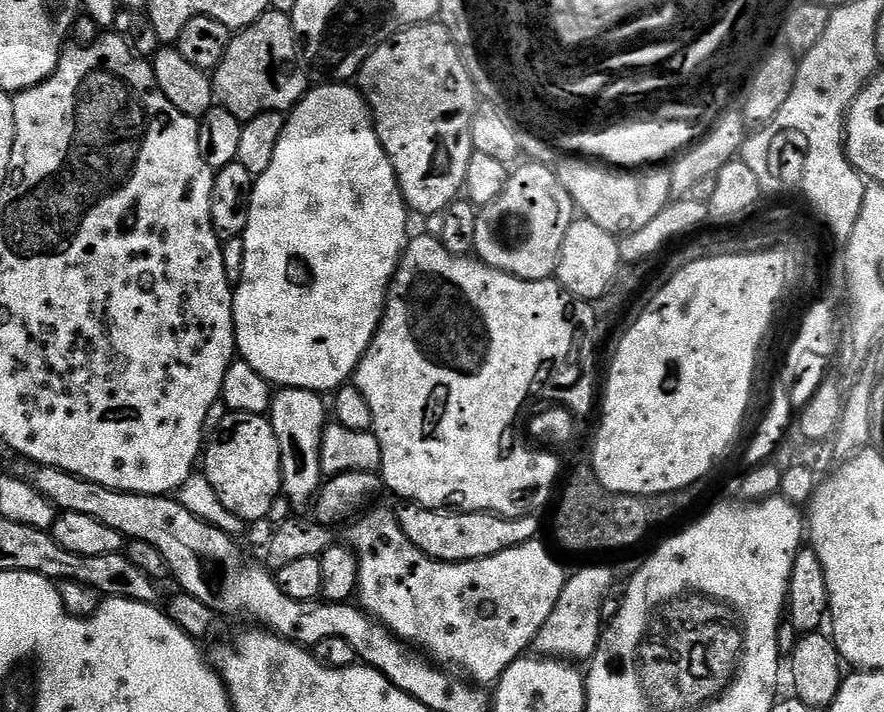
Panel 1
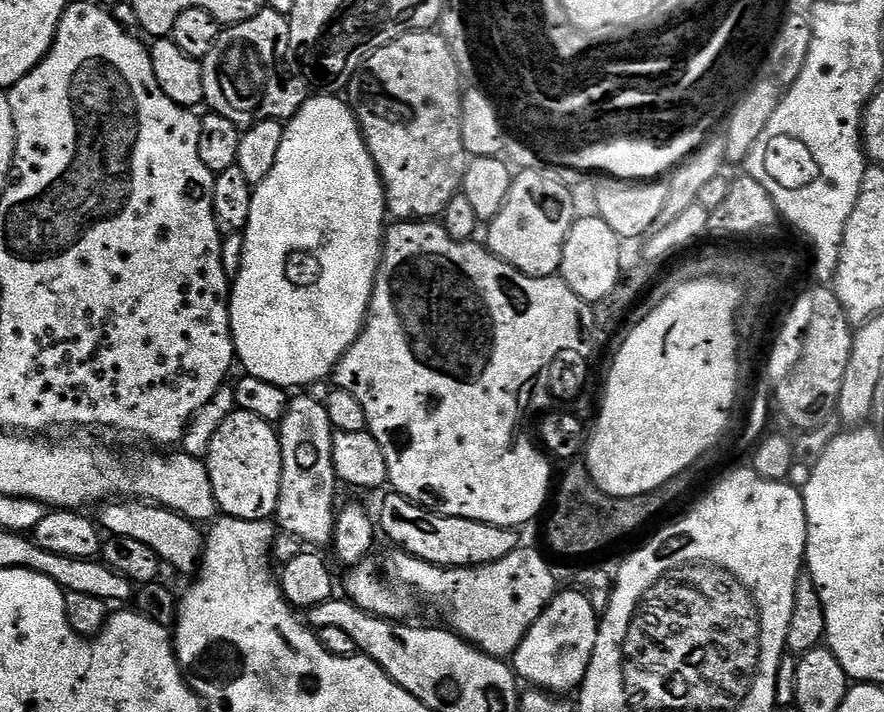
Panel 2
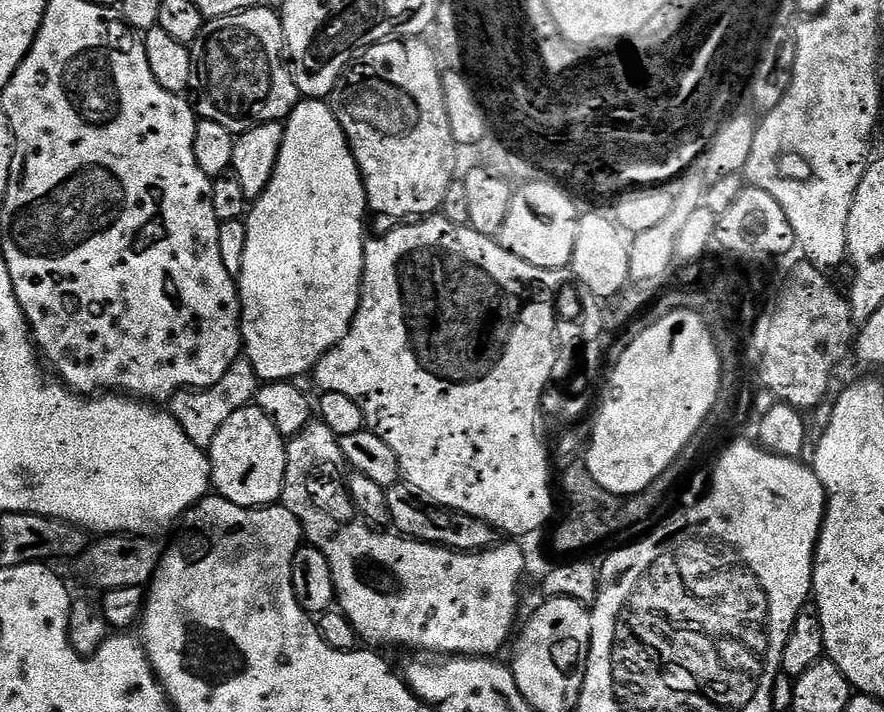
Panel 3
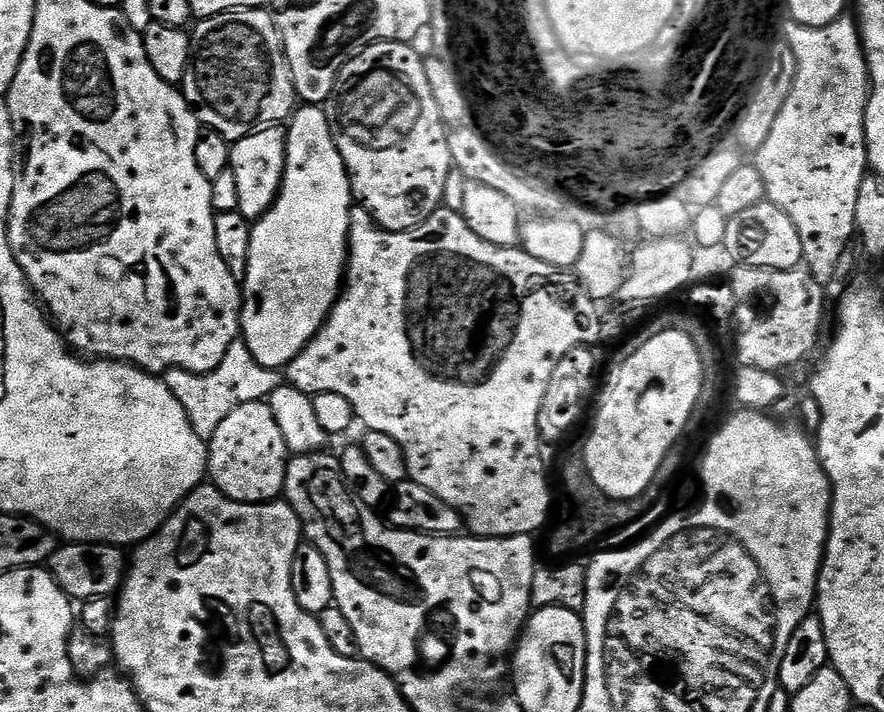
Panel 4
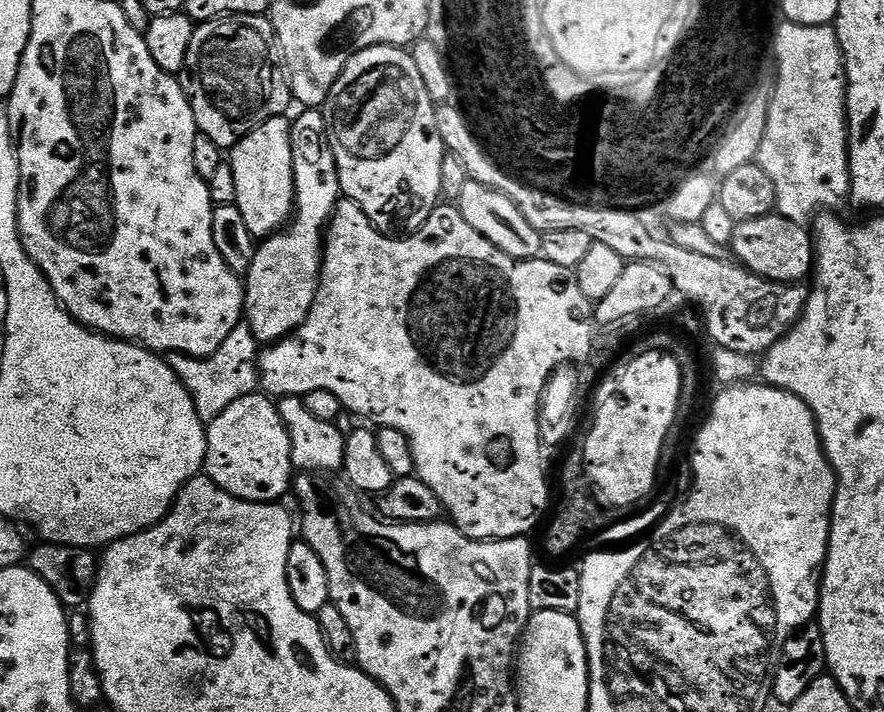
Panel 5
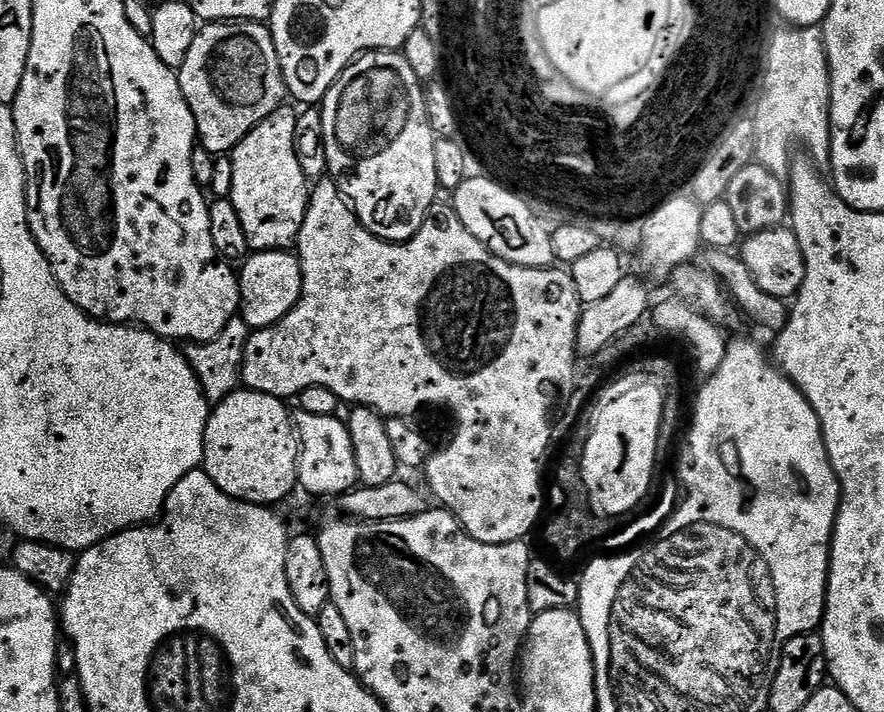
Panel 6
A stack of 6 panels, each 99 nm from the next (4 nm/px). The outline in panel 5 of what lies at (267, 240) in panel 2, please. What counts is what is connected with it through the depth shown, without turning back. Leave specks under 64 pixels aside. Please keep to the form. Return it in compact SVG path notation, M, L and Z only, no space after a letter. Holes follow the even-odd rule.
M304 110L301 113L292 120L292 165L296 187L294 215L286 230L267 237L257 247L244 289L246 323L264 346L291 336L306 314L310 314L310 306L314 306L320 285L320 262L328 219L342 196L334 154L325 135L323 111Z

